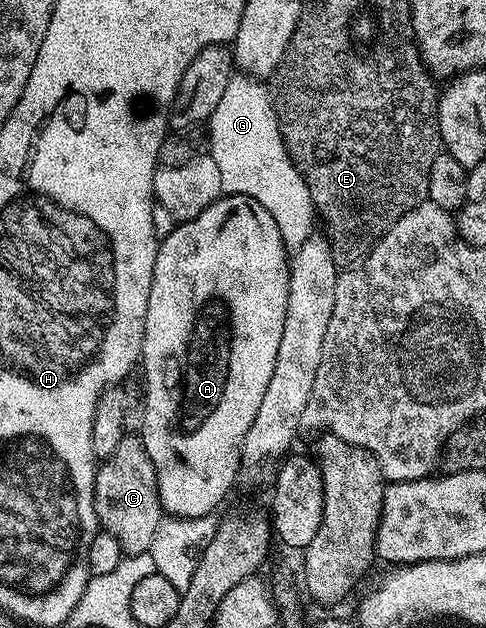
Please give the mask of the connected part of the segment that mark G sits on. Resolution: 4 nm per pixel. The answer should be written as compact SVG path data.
M243 72L233 73L230 84L226 84L222 101L206 123L206 129L208 142L212 145L212 159L222 175L224 194L244 194L258 200L258 204L274 216L285 251L299 250L305 240L313 237L312 225L318 222L318 215L310 188L284 145L269 87L259 78Z

